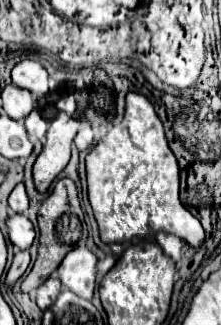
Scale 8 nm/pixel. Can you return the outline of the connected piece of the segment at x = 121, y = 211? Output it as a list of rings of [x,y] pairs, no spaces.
[[[127,93],[127,109],[123,121],[111,129],[85,157],[87,167],[87,195],[93,207],[93,215],[99,225],[99,237],[103,243],[123,243],[131,237],[155,237],[157,233],[173,233],[191,247],[201,247],[205,231],[197,217],[193,217],[179,201],[179,167],[171,153],[163,123],[159,121],[153,105],[141,93]]]

